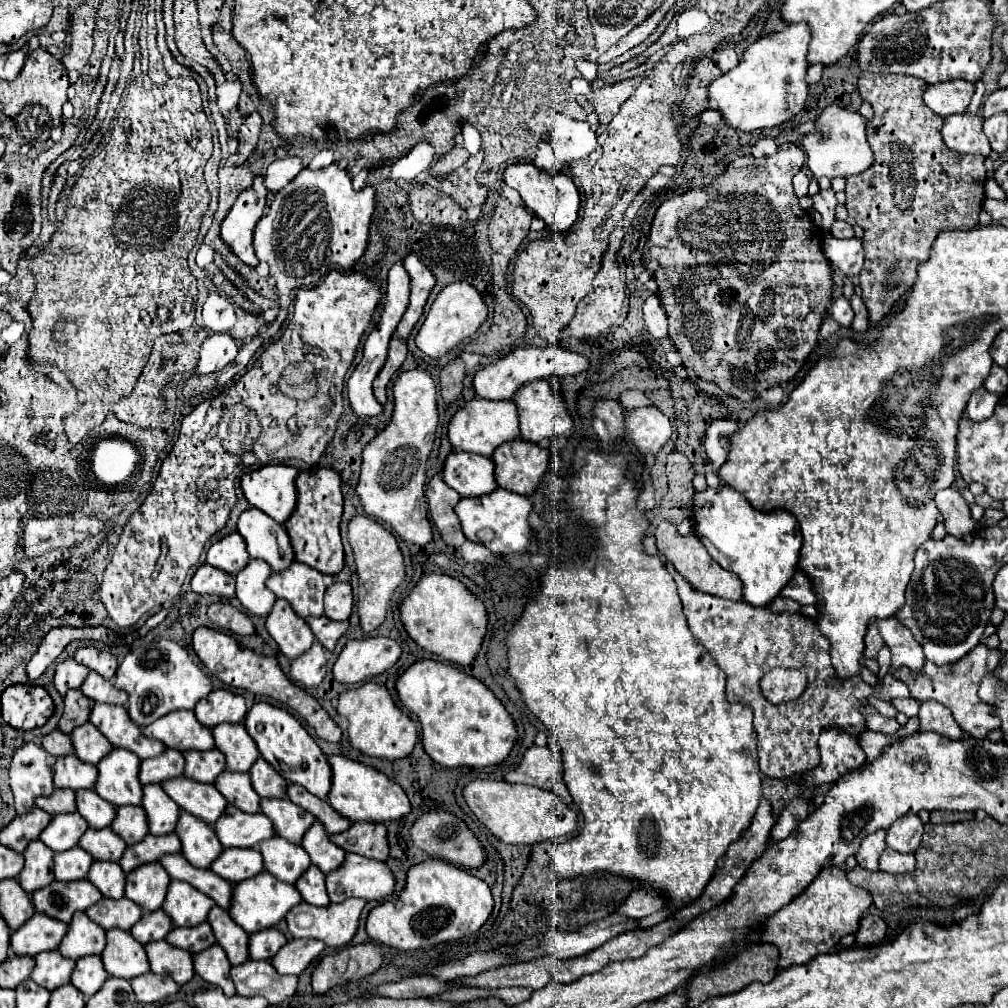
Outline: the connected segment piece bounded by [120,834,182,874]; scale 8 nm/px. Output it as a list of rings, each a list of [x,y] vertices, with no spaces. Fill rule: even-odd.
[[[148,834],[142,842],[126,848],[126,852],[122,854],[120,866],[128,874],[142,864],[158,862],[166,854],[178,854],[178,852],[182,852],[180,848],[182,848],[182,844],[180,844],[180,838],[176,834],[168,834],[168,836]]]

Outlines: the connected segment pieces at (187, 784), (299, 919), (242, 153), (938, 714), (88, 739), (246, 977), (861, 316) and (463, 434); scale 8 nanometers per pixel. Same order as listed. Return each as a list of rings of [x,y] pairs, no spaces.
[[[186,776],[166,780],[162,788],[182,810],[208,824],[214,824],[228,804],[224,796],[214,788],[214,784],[194,782]]]
[[[350,898],[346,902],[340,902],[340,904],[330,904],[328,908],[318,908],[318,906],[302,902],[286,914],[288,930],[294,938],[318,938],[326,946],[340,948],[340,946],[346,946],[354,938],[364,906],[366,906],[366,900],[360,900],[360,898]]]
[[[252,112],[250,116],[244,118],[244,124],[238,130],[238,142],[240,142],[240,146],[238,146],[238,164],[242,164],[252,154],[252,150],[256,148],[260,126],[262,126],[262,118],[260,118],[258,112]]]
[[[934,700],[920,702],[918,718],[920,718],[920,730],[922,732],[932,730],[932,732],[938,732],[938,734],[952,738],[952,740],[964,738],[964,732],[954,722],[954,716],[950,716],[950,710],[946,706],[934,702]]]
[[[90,722],[82,724],[80,728],[76,728],[72,732],[72,740],[74,740],[74,748],[76,748],[76,756],[82,762],[90,762],[90,764],[98,764],[114,746],[102,736],[102,732],[98,732],[98,728],[94,728]]]
[[[246,960],[240,966],[232,966],[230,976],[234,980],[238,996],[264,996],[270,1004],[284,1002],[286,998],[290,998],[296,992],[296,986],[298,986],[298,976],[278,974],[268,960]]]
[[[854,294],[852,296],[852,308],[854,308],[854,322],[852,322],[852,328],[856,332],[864,332],[868,328],[868,308],[866,304],[862,302],[862,296]]]
[[[474,398],[454,414],[454,418],[448,426],[448,438],[456,450],[474,452],[474,454],[482,454],[482,456],[490,458],[494,454],[494,448],[498,448],[498,444],[520,438],[518,408],[510,400],[490,402],[484,398]]]

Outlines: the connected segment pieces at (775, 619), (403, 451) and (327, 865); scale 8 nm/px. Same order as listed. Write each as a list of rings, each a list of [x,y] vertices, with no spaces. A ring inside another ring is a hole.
[[[674,574],[674,582],[678,584],[678,594],[684,604],[684,616],[688,620],[690,632],[698,642],[708,650],[708,654],[716,660],[720,670],[726,672],[726,696],[730,702],[742,702],[748,704],[754,710],[754,730],[758,734],[758,756],[760,756],[760,770],[768,778],[790,778],[796,774],[804,774],[818,766],[820,760],[820,748],[818,738],[826,728],[842,728],[852,738],[858,738],[862,732],[866,732],[866,718],[860,714],[860,702],[852,698],[842,682],[838,680],[834,666],[830,664],[830,642],[826,636],[822,636],[818,622],[812,618],[806,618],[802,614],[788,614],[788,612],[772,612],[768,608],[754,608],[746,602],[732,602],[726,598],[710,596],[706,592],[692,590],[690,584],[686,584],[686,578],[682,574]],[[800,666],[808,672],[808,688],[800,696],[800,700],[794,702],[782,702],[782,704],[770,704],[764,700],[760,692],[760,680],[762,676],[772,668],[792,668],[800,670]]]
[[[426,370],[402,372],[394,382],[394,416],[392,422],[364,448],[362,472],[356,492],[368,516],[390,524],[400,538],[410,544],[428,544],[432,526],[426,512],[426,466],[438,428],[438,390]]]
[[[314,822],[310,830],[304,834],[302,848],[310,854],[312,864],[316,864],[324,874],[336,870],[346,858],[346,852],[342,852],[342,848],[330,842],[326,830],[318,822]]]

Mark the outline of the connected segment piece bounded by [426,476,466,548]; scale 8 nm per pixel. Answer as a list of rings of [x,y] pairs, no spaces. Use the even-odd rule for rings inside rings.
[[[434,476],[426,486],[426,498],[430,506],[430,516],[448,546],[460,548],[466,542],[460,520],[454,512],[454,506],[462,498],[454,488],[450,488],[440,476]]]

